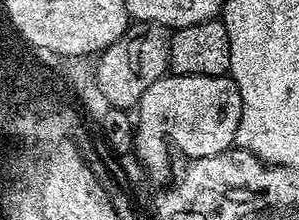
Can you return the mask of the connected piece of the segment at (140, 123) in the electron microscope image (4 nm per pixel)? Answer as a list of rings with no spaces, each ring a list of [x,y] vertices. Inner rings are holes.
[[[170,72],[140,96],[136,107],[134,150],[143,168],[152,177],[162,178],[170,170],[166,138],[180,153],[187,154],[187,159],[211,158],[235,145],[241,119],[240,88],[233,78],[224,74],[192,76]]]

